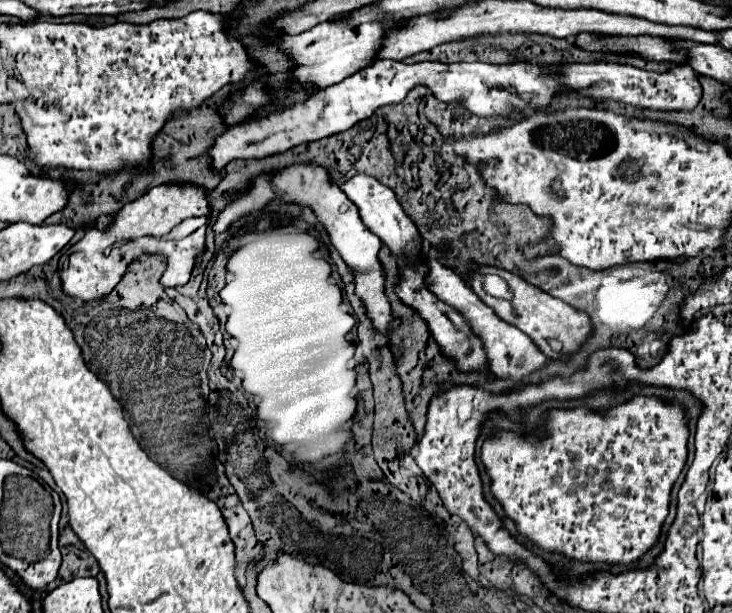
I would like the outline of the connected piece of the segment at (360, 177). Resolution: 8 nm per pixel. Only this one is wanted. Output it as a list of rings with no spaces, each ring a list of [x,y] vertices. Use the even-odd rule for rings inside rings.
[[[358,173],[354,177],[350,177],[346,183],[340,185],[340,189],[350,197],[350,201],[360,209],[360,217],[364,221],[364,225],[382,239],[384,245],[390,247],[390,251],[396,255],[400,253],[400,249],[408,249],[408,253],[404,253],[404,257],[412,257],[412,249],[420,247],[420,233],[416,229],[416,225],[408,219],[408,215],[402,211],[400,203],[396,201],[392,189],[388,189],[386,185],[382,185],[378,179]]]

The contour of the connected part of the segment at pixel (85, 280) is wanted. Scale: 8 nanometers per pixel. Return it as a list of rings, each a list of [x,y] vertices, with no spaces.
[[[160,185],[150,189],[144,197],[124,205],[108,231],[90,229],[86,235],[60,259],[60,277],[64,293],[78,297],[82,301],[100,299],[114,289],[118,279],[122,279],[126,267],[140,255],[158,253],[168,257],[168,267],[160,279],[163,287],[186,285],[196,261],[196,255],[204,251],[206,225],[198,227],[182,239],[168,237],[182,221],[192,217],[208,215],[206,189],[196,185]]]

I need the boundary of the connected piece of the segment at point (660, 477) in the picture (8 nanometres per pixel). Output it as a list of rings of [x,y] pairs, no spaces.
[[[634,397],[630,403],[618,405],[614,409],[610,409],[608,413],[600,415],[600,413],[590,413],[584,407],[578,409],[556,409],[548,413],[546,419],[546,429],[548,433],[544,433],[542,429],[538,429],[534,433],[534,437],[530,439],[520,439],[514,433],[506,433],[500,431],[496,433],[492,439],[488,439],[482,447],[482,461],[488,469],[488,475],[492,479],[492,493],[496,495],[496,499],[500,503],[504,503],[504,509],[508,513],[508,517],[518,525],[518,531],[532,539],[538,547],[546,549],[546,551],[554,551],[554,553],[564,553],[572,559],[580,559],[580,561],[592,561],[592,563],[632,563],[638,557],[642,557],[656,541],[660,535],[660,527],[668,515],[668,505],[670,505],[670,491],[674,481],[678,479],[684,463],[686,463],[686,441],[688,441],[688,427],[686,427],[686,419],[684,419],[684,411],[678,405],[666,405],[660,403],[660,399],[656,397]]]

